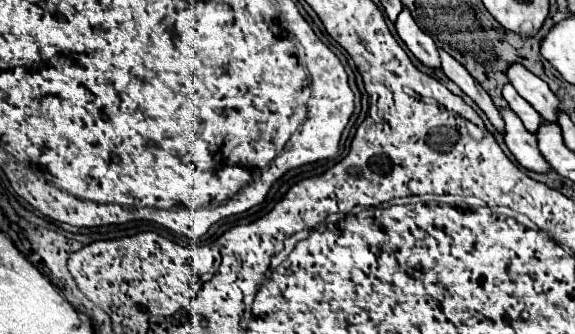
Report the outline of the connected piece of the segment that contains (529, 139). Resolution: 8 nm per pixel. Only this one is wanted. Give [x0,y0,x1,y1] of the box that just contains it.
[498,107,550,171]

